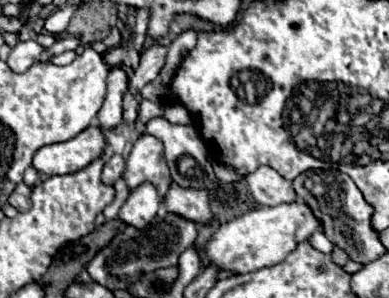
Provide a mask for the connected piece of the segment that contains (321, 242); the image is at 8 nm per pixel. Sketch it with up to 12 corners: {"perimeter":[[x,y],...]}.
{"perimeter":[[322,231],[310,235],[308,243],[322,253],[332,251],[332,243]]}

